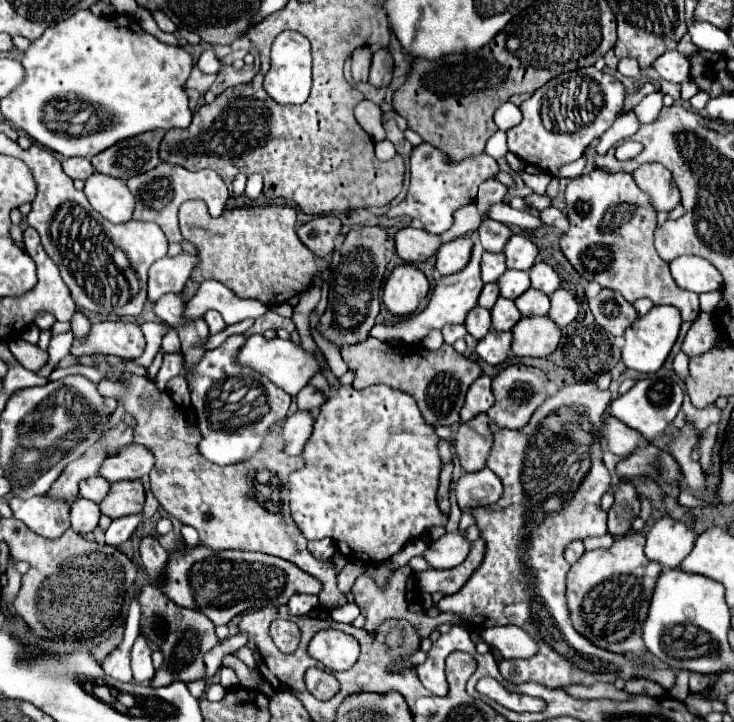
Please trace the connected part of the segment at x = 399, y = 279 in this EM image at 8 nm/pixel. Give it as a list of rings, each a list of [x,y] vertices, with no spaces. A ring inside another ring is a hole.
[[[410,264],[396,266],[384,284],[382,302],[388,312],[398,318],[414,314],[428,296],[430,284],[422,270]]]

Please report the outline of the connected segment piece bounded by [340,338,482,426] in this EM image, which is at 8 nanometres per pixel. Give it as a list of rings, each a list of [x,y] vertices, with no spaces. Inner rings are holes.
[[[366,338],[360,344],[340,346],[340,354],[348,368],[354,372],[354,388],[362,390],[374,384],[386,384],[390,388],[410,394],[424,420],[432,426],[452,426],[460,422],[460,410],[464,406],[470,384],[482,376],[482,368],[470,358],[458,354],[450,344],[442,344],[440,350],[430,352],[420,344],[388,344],[376,338]]]

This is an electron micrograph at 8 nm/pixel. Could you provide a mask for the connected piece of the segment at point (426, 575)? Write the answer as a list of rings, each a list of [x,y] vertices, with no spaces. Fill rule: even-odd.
[[[478,538],[472,544],[472,550],[470,550],[468,558],[460,566],[450,568],[450,570],[428,568],[424,572],[418,572],[416,580],[418,580],[420,590],[428,592],[428,594],[434,594],[434,592],[454,594],[454,592],[458,592],[470,580],[470,576],[478,570],[478,566],[482,564],[484,552],[486,552],[486,544],[482,542],[482,538]]]

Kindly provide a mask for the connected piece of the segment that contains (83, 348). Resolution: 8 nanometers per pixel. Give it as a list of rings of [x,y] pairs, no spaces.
[[[114,320],[92,324],[86,340],[74,340],[70,354],[74,358],[90,354],[114,354],[124,360],[136,360],[144,352],[146,340],[142,330],[134,322]]]

